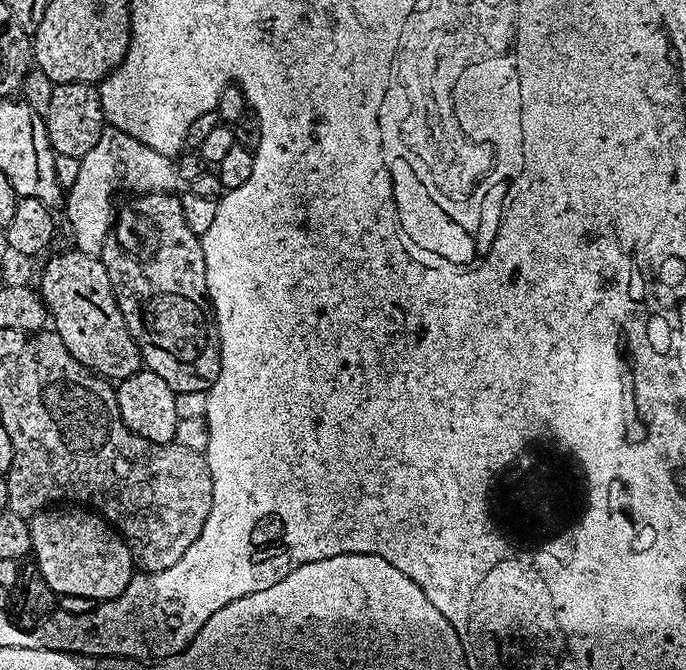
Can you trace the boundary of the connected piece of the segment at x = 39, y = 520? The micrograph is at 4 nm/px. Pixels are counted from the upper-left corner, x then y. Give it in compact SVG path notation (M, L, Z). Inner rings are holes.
M56 506L31 517L34 563L57 597L78 595L95 602L115 602L134 579L134 565L123 536L92 510Z

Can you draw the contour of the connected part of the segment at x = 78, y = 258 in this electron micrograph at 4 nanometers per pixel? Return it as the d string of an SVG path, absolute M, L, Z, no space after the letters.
M77 250L58 252L47 257L48 265L40 276L38 291L44 301L47 315L54 323L54 330L66 342L66 350L82 366L92 369L98 376L109 382L119 382L130 378L134 373L141 371L142 361L140 351L122 318L122 310L116 301L110 278L106 274L106 266L101 262L99 255L91 256Z

